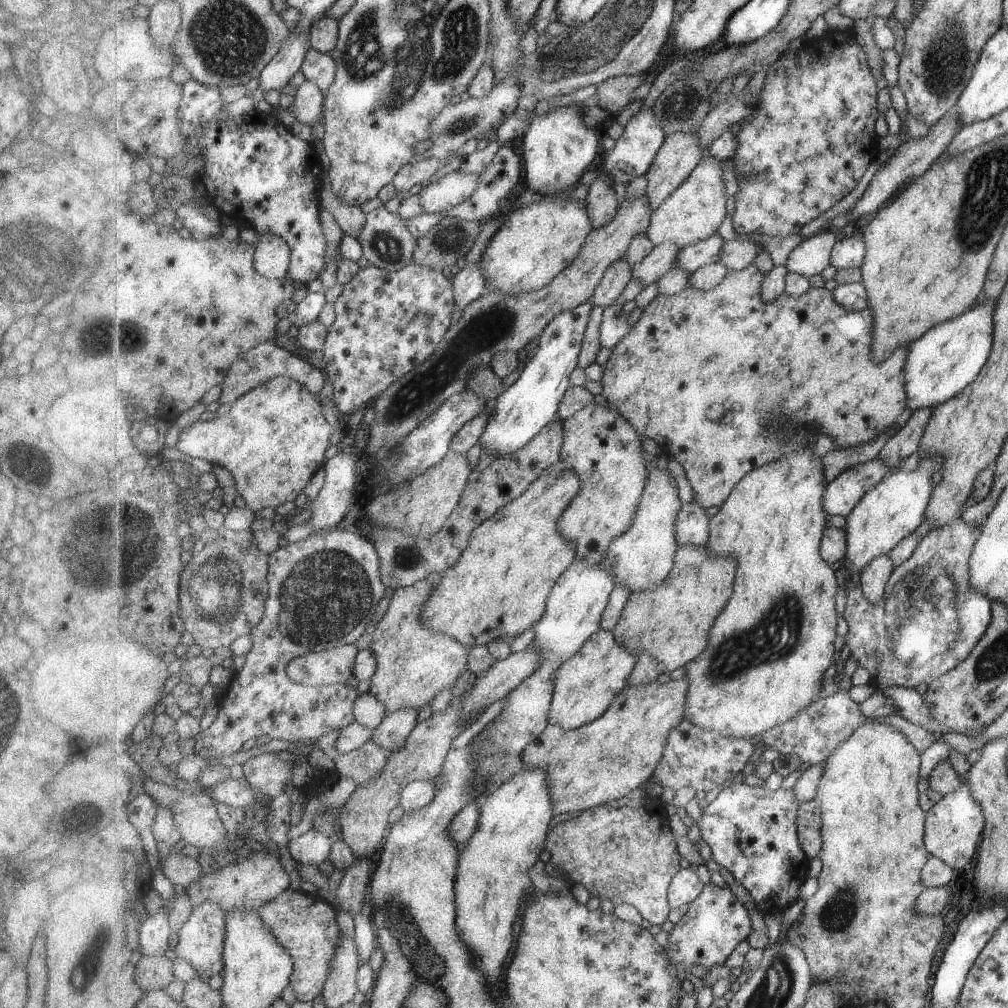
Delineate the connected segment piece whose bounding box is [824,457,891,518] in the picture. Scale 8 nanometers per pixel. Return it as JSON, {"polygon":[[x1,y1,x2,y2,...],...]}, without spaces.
{"polygon":[[880,457,853,466,828,483,824,496,827,515,847,517,857,504,890,473,889,466]]}

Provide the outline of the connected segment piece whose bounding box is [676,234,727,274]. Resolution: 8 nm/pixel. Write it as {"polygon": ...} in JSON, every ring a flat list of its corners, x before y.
{"polygon":[[713,234,708,240,701,240,695,244,685,246,679,250,679,258,677,258,676,267,694,274,703,266,720,263,721,252,727,240,721,238,719,234]]}

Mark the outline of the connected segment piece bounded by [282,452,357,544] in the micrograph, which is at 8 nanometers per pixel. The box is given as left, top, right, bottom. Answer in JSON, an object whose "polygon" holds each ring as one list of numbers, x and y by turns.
{"polygon":[[338,452,335,457,326,462,324,466,324,476,326,477,324,487,314,501,307,504,312,513,310,519,305,524,301,524,301,526,291,526,286,522,284,523,282,534,288,544,299,542,299,540,307,540,315,532,334,528,347,516,351,500,353,500,353,494,355,494,355,488,357,488,357,464,355,464,353,456,353,454]]}

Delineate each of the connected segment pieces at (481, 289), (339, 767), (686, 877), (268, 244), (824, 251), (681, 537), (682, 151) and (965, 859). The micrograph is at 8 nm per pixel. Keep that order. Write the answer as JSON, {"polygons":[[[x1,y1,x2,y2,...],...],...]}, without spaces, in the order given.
{"polygons":[[[479,261,477,264,464,267,461,272,455,274,452,284,456,292,456,304,460,313,489,290,487,278,485,278,485,272,483,272,483,262]],[[339,729,332,730,326,736,321,736,315,744,336,763,336,771,353,779,357,785,367,784,373,778,380,778,387,765,389,752,373,740,369,740,363,747,351,753,339,753,336,750,336,740,340,732]],[[683,868,677,877,673,878,669,888,669,905,672,909,681,908,683,904,690,904,699,898,705,884,699,880,693,868]],[[263,234,258,237,255,248,254,267,262,276,271,279,288,277,292,252,283,237]],[[833,232,814,234,801,242,789,256,786,268,788,273,796,273,806,278,818,276,831,265,831,256,839,238]],[[694,501,683,504,677,516,678,545,708,546,711,522,706,509]],[[668,131,664,146,661,146,660,153,657,154,646,175,648,181,646,194,649,196,649,206,651,206,652,212,669,200,671,194,693,174,693,170,697,169,704,157,698,132]],[[968,783,959,786,955,794,945,796,926,814,925,845,929,854,943,858,957,872,965,868,979,852,986,824,985,810,981,808,981,802,973,796,971,786]]]}

